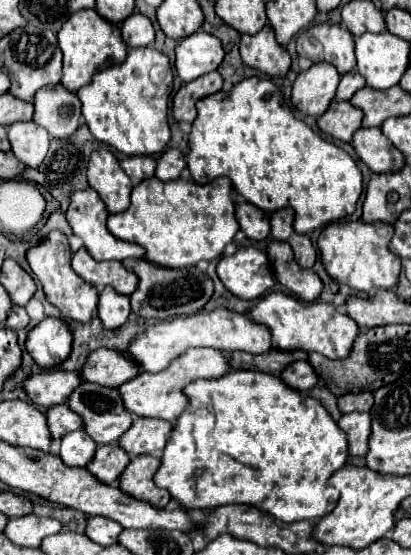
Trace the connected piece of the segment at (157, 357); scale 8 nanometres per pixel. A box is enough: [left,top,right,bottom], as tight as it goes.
[124,308,268,372]

